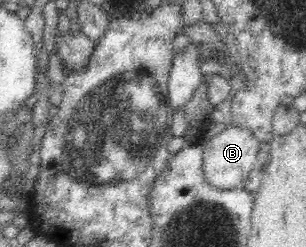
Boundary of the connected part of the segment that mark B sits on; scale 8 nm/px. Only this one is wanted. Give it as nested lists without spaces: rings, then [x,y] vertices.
[[[227,125],[219,134],[203,142],[203,170],[208,184],[221,189],[241,189],[247,174],[258,166],[260,142],[251,129],[241,125]]]

